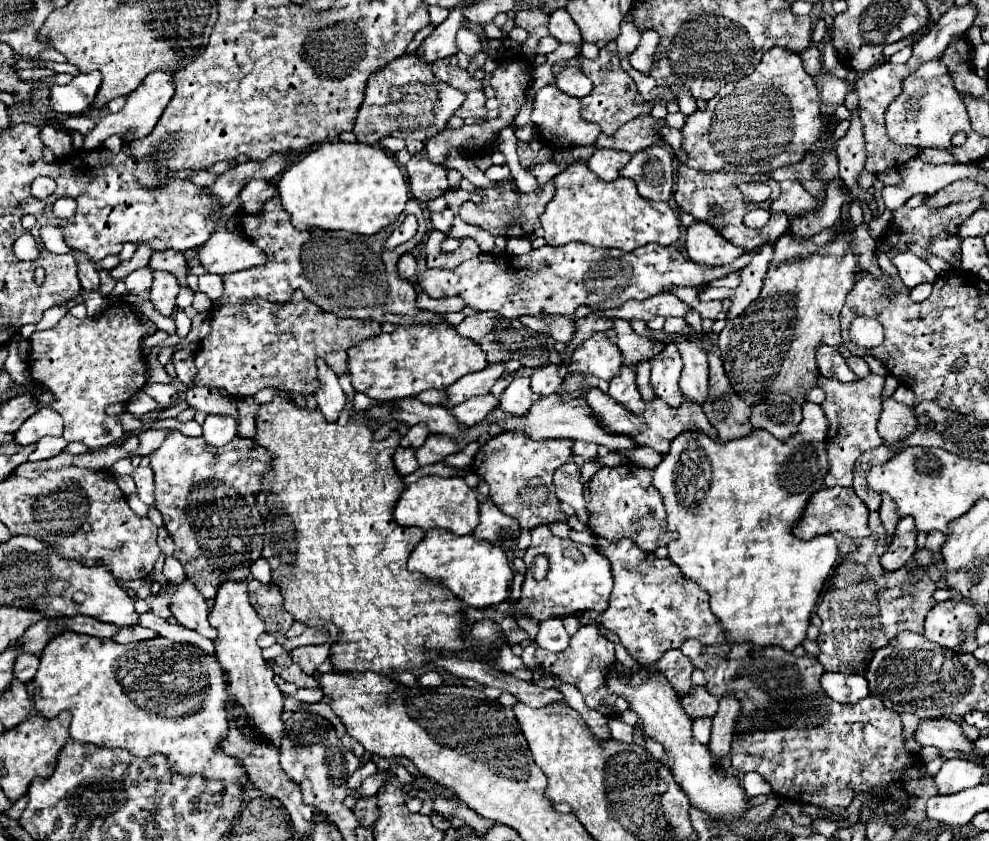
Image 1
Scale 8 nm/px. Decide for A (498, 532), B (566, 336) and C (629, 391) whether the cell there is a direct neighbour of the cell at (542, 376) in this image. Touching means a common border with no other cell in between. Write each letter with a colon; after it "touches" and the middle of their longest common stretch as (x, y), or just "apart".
A: apart
B: apart
C: apart

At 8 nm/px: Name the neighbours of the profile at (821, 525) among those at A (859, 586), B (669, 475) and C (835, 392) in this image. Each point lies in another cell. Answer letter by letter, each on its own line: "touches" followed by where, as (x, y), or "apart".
A: touches (868, 513)
B: touches (799, 518)
C: touches (838, 485)

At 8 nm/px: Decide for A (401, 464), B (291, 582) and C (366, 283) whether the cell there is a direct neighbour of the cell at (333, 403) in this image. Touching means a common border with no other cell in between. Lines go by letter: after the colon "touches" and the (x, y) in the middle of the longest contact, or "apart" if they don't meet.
A: apart
B: touches (326, 418)
C: apart

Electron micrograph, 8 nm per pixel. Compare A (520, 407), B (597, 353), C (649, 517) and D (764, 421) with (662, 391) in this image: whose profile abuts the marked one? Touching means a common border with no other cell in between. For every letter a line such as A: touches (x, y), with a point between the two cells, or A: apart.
A: apart
B: apart
C: apart
D: apart

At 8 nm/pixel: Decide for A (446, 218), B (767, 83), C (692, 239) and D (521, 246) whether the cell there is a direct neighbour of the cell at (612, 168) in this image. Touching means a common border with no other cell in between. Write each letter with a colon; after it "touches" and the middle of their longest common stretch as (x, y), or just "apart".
A: apart
B: apart
C: apart
D: apart

